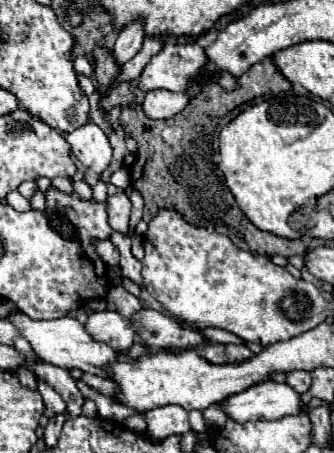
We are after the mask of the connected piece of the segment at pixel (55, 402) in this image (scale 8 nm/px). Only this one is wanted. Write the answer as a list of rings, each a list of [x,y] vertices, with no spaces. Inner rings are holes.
[[[37,381],[37,389],[39,389],[39,393],[41,393],[43,401],[45,401],[45,407],[47,407],[45,415],[49,419],[53,419],[57,413],[63,413],[67,409],[67,405],[63,403],[63,397],[51,385],[47,385],[45,381]]]

